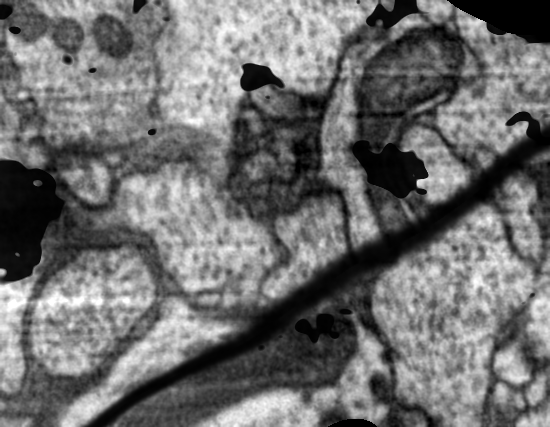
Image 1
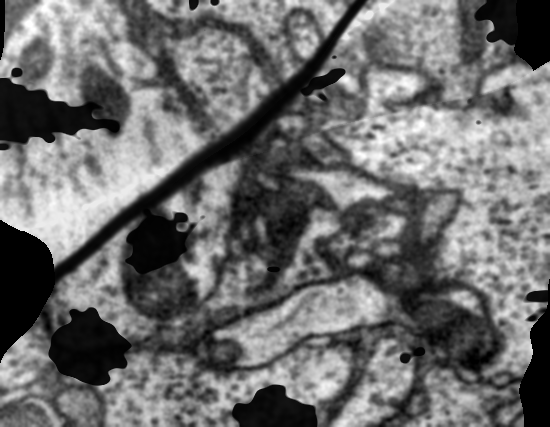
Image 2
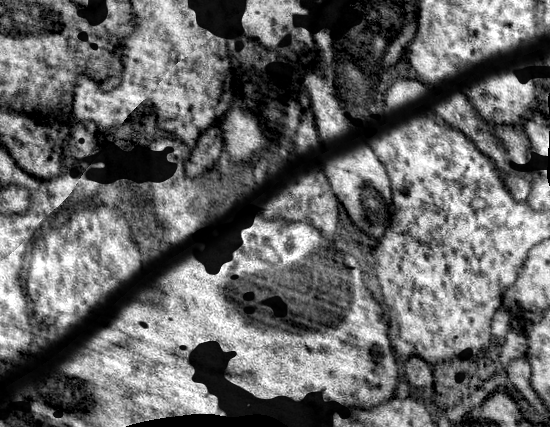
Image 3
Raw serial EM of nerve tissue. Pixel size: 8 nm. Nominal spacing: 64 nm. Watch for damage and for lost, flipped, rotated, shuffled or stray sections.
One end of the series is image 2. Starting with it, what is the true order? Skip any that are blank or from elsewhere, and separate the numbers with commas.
2, 3, 1

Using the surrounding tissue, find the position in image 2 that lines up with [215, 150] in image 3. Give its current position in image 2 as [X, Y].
[334, 164]

